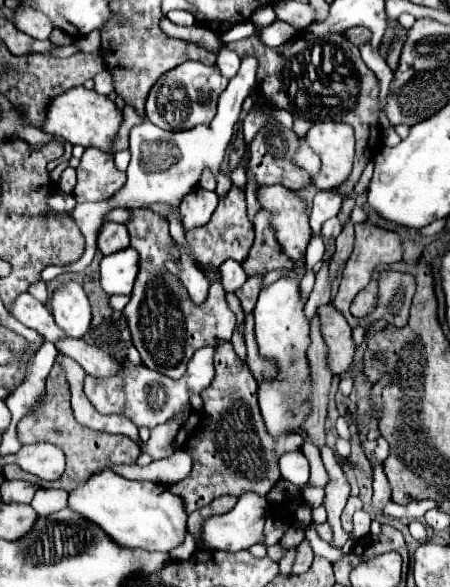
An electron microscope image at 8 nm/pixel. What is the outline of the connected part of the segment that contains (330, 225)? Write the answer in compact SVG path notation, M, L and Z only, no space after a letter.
M334 216L334 218L326 220L326 222L324 222L324 226L322 226L322 238L326 238L326 240L336 238L340 232L342 232L342 222L338 220L338 216Z

